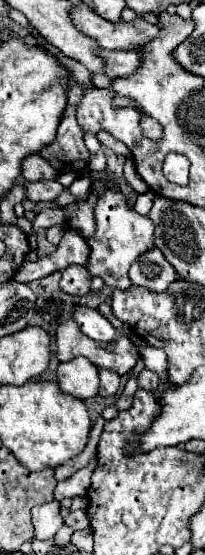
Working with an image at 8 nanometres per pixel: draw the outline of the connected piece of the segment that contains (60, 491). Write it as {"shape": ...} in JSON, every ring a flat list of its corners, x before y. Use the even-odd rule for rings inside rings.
{"shape":[[97,456,89,460,89,464,81,470,77,470,71,478,59,482,55,486,55,500,63,500,63,498,75,498,75,496,85,496,85,492,89,490,89,482,91,482,91,474,97,468]]}

